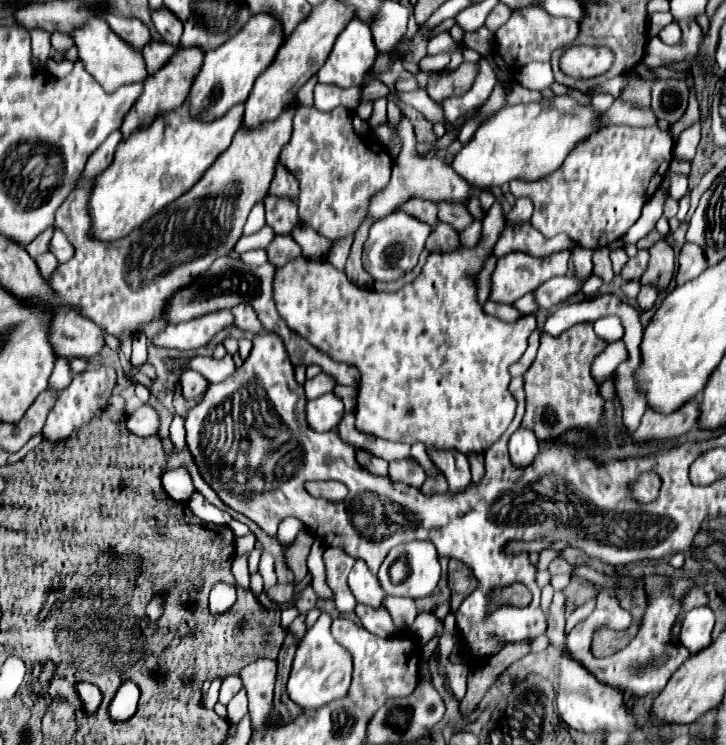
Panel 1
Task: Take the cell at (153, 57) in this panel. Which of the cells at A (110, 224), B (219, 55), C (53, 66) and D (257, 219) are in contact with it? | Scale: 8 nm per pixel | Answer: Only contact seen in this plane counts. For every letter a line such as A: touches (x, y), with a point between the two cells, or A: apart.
A: apart
B: apart
C: apart
D: apart

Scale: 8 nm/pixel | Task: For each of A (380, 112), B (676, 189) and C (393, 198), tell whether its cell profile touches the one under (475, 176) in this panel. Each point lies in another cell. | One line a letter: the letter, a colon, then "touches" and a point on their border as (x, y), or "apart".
A: apart
B: apart
C: touches (461, 176)

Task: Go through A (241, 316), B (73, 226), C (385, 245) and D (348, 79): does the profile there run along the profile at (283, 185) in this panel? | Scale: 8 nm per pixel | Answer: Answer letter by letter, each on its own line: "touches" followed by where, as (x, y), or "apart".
A: apart
B: touches (273, 177)
C: apart
D: apart

